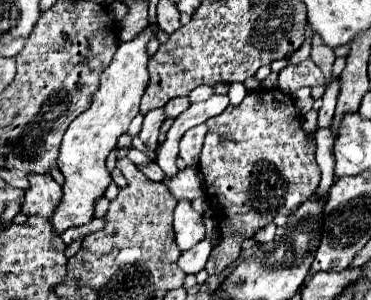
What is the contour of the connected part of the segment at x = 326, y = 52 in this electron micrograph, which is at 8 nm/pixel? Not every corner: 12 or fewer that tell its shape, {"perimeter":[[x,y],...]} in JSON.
{"perimeter":[[312,38],[310,58],[326,76],[332,74],[334,50],[322,42]]}

